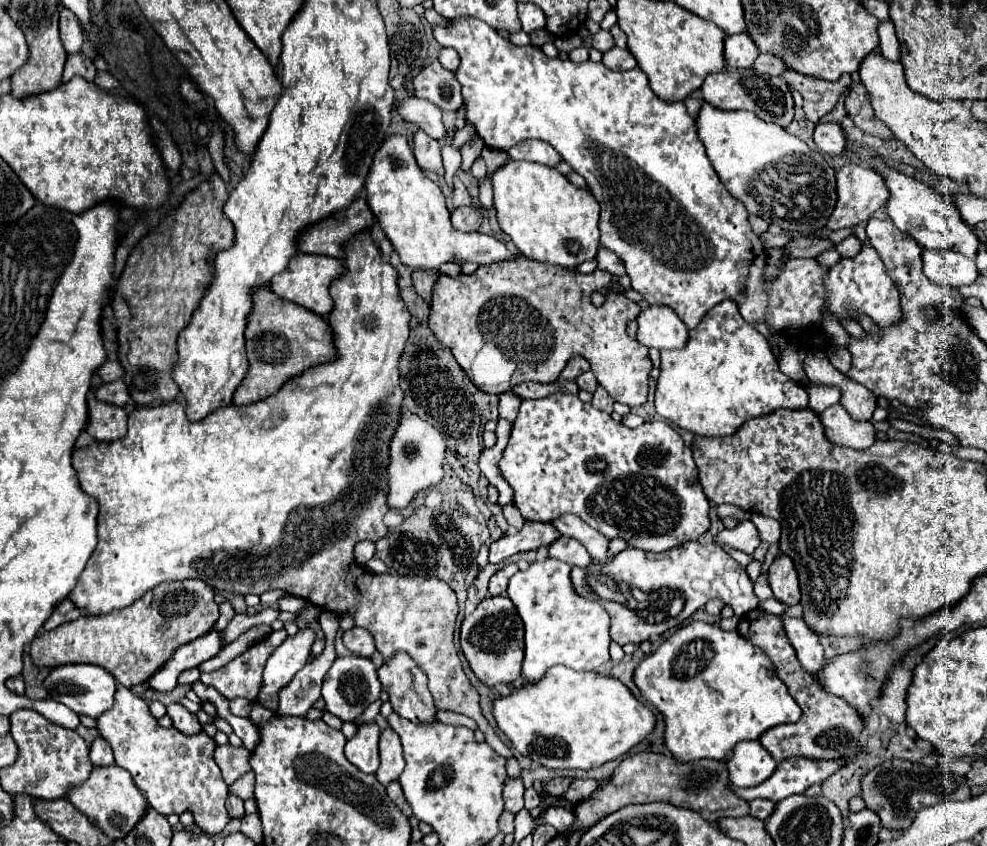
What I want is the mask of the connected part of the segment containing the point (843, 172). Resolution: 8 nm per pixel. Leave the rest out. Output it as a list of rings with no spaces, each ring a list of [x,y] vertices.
[[[845,164],[837,172],[837,194],[839,194],[837,206],[835,206],[835,210],[833,210],[833,214],[827,222],[829,230],[855,228],[859,222],[869,220],[875,210],[885,206],[885,202],[889,198],[889,192],[887,192],[887,186],[885,186],[883,178],[875,170],[859,166],[859,164]]]

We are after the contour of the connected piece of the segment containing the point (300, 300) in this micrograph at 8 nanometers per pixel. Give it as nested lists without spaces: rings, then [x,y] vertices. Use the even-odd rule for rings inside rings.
[[[297,254],[295,258],[291,258],[289,262],[289,268],[281,274],[277,274],[273,280],[271,280],[271,290],[285,298],[285,300],[291,300],[319,316],[329,316],[331,314],[331,306],[333,306],[333,300],[329,296],[329,286],[335,278],[339,278],[341,274],[345,272],[345,266],[341,260],[337,258],[331,258],[331,256],[317,256],[317,254]]]

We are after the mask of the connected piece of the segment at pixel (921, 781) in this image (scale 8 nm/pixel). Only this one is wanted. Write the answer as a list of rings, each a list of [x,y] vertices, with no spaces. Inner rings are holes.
[[[887,760],[883,766],[877,766],[861,780],[863,786],[863,800],[867,808],[875,810],[881,816],[881,824],[885,828],[905,830],[915,820],[915,814],[925,806],[935,806],[943,800],[967,800],[969,784],[963,776],[955,776],[945,768],[927,768],[917,762],[909,760]],[[957,778],[957,786],[955,786]]]

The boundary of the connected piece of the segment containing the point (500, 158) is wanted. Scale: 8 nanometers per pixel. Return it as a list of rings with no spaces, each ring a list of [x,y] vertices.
[[[485,148],[481,152],[485,164],[487,164],[487,174],[495,174],[495,170],[499,170],[501,166],[505,166],[509,162],[509,154],[501,152],[501,150],[493,150],[493,148]]]

